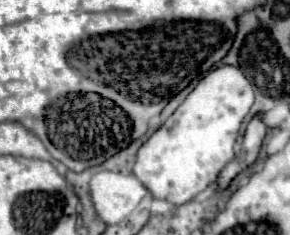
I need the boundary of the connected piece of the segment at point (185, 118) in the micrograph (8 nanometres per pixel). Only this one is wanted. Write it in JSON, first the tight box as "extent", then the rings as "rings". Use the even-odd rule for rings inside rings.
{"extent":[132,65,254,205],"rings":[[[224,65],[224,67],[212,69],[196,85],[196,89],[182,101],[182,105],[168,117],[168,121],[138,149],[136,163],[132,169],[134,175],[146,185],[146,189],[150,189],[150,193],[156,199],[166,199],[174,205],[188,203],[200,191],[204,191],[210,183],[214,183],[218,173],[234,159],[234,143],[236,143],[240,125],[248,115],[252,103],[254,103],[252,85],[248,83],[246,75],[238,67]]]}

